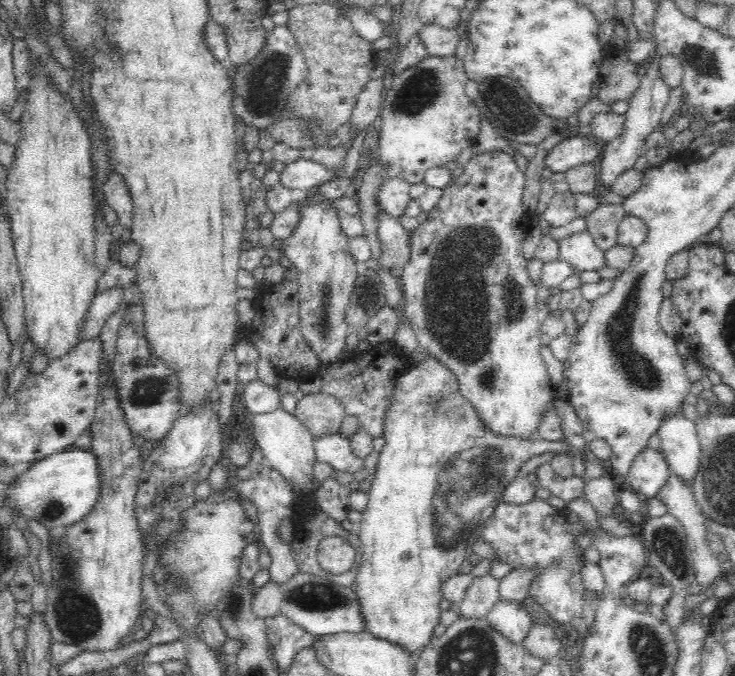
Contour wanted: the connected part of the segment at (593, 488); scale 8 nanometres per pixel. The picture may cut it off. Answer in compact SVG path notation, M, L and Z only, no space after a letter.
M613 477L586 480L585 498L600 516L614 516L614 506L618 502L616 487L619 483Z

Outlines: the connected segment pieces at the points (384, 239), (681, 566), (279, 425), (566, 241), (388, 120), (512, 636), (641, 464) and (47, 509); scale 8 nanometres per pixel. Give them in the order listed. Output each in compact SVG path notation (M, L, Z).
M380 208L378 216L378 238L381 244L382 254L378 260L378 266L386 272L397 273L404 268L410 260L412 245L410 246L413 232L406 230L398 219L386 217Z
M668 511L663 516L647 516L642 519L641 535L647 554L647 561L674 588L675 594L669 604L663 608L663 612L666 615L665 622L670 621L670 629L672 629L672 633L676 634L684 624L684 607L686 597L689 595L687 589L696 584L692 558L693 551L688 542L688 532L686 532L682 519L678 519L674 513Z
M282 406L276 407L271 411L263 413L253 413L249 420L251 424L251 438L254 440L257 448L268 459L278 472L292 483L305 485L309 483L311 477L312 465L316 462L315 450L313 447L313 436L295 414L286 412Z
M588 232L572 234L560 241L560 259L573 266L576 272L582 270L598 271L606 266L605 252L600 249Z
M455 55L448 57L426 56L412 69L393 76L392 88L384 93L381 102L381 114L377 126L379 127L378 144L376 144L376 160L378 166L382 164L385 174L382 178L392 180L401 178L410 185L420 183L424 173L429 168L446 165L449 161L456 161L461 152L474 144L480 130L480 111L464 91L464 84L468 82L463 59Z
M499 601L486 616L486 622L494 633L502 635L502 639L510 641L514 646L524 647L527 635L536 625L534 618L525 606L516 602Z
M648 448L632 462L627 476L621 483L636 493L642 493L647 498L656 497L658 490L666 484L671 474L670 467L661 452Z
M72 447L37 460L30 468L20 468L18 478L7 483L2 494L2 506L24 520L36 520L49 531L51 536L58 535L62 529L83 519L92 510L99 495L99 474L97 460L88 448Z

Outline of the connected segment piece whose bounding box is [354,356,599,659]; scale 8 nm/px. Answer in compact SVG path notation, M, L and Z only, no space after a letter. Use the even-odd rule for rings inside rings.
M430 356L418 366L414 366L412 370L408 370L404 377L398 378L396 382L396 398L392 402L392 408L386 416L386 428L384 428L385 444L379 454L376 470L371 477L371 486L368 492L367 506L362 512L362 520L357 525L360 541L363 548L363 564L358 572L356 583L354 585L358 603L360 604L360 617L364 621L364 629L374 637L390 642L394 646L399 646L404 652L407 652L411 658L414 658L426 649L426 646L435 637L435 627L440 624L440 602L443 600L442 586L446 579L459 572L459 569L466 559L466 545L475 528L486 522L488 518L494 514L494 505L498 504L501 498L501 492L505 486L518 474L521 474L520 466L523 462L533 456L551 452L552 454L567 454L568 456L578 456L586 462L593 461L594 464L599 464L599 459L596 459L592 454L587 452L584 458L585 450L575 449L572 445L564 442L563 439L550 441L543 438L523 439L505 438L505 436L497 436L492 434L485 428L484 423L480 420L478 413L472 406L472 403L464 398L464 395L459 390L459 380L452 370L444 367L436 358Z

